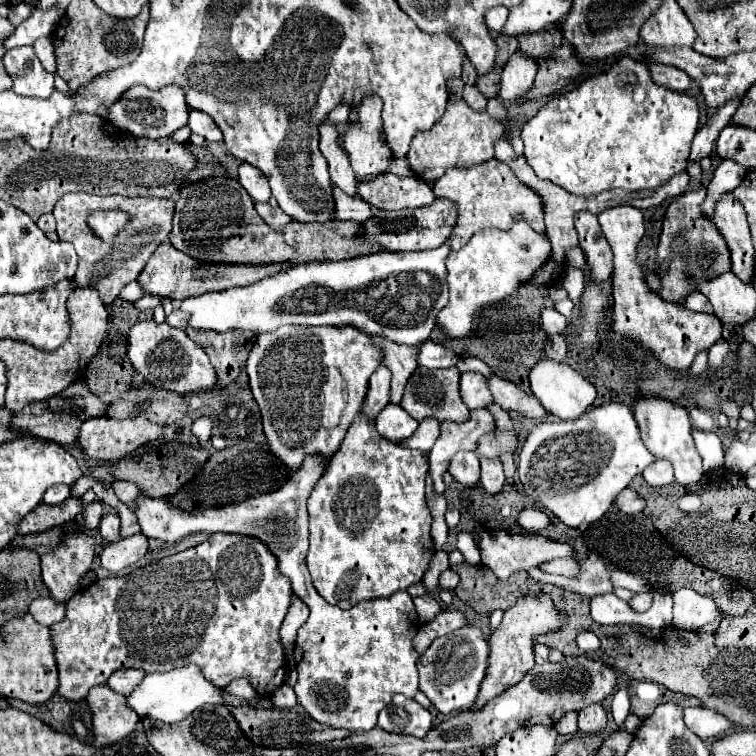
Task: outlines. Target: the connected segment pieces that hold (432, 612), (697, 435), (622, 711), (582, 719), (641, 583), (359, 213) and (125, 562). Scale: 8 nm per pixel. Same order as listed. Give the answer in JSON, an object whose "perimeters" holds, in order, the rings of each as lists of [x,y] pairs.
{"perimeters":[[[[431,594],[413,598],[413,604],[415,604],[415,608],[417,608],[419,618],[423,618],[423,620],[433,620],[433,618],[441,612],[439,602],[437,602]]],[[[693,429],[692,436],[702,458],[704,472],[715,470],[724,465],[725,453],[717,434]]],[[[619,684],[617,692],[613,694],[611,714],[613,714],[615,724],[617,724],[619,728],[623,728],[625,718],[627,718],[627,714],[629,714],[629,694],[627,694],[627,690],[623,690],[623,684]]],[[[589,704],[587,708],[579,710],[577,714],[579,714],[579,722],[577,724],[579,724],[579,730],[583,734],[597,734],[607,724],[607,714],[605,714],[601,704]]],[[[613,570],[611,582],[613,582],[613,586],[627,588],[627,590],[631,590],[631,592],[635,592],[635,594],[649,590],[649,588],[647,588],[647,582],[645,582],[641,576],[631,574],[631,572],[623,572],[623,570]]],[[[335,188],[333,194],[335,194],[335,204],[337,204],[337,212],[335,212],[337,220],[365,222],[375,216],[375,210],[365,200],[357,198],[357,196],[349,196],[349,194],[341,192],[339,188]]],[[[143,534],[119,540],[115,544],[109,544],[101,552],[101,564],[109,572],[117,574],[119,570],[135,564],[139,558],[143,558],[147,552],[147,538]]]]}

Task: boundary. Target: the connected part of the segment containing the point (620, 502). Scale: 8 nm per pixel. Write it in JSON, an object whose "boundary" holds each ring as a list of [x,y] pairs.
{"boundary":[[[625,488],[625,492],[621,492],[621,496],[617,496],[617,506],[625,514],[637,514],[645,508],[645,500],[635,490]]]}

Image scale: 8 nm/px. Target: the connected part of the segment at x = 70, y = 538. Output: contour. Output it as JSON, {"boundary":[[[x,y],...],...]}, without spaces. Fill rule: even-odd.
{"boundary":[[[95,500],[91,504],[87,504],[81,512],[81,520],[79,520],[79,530],[67,534],[61,544],[49,552],[41,556],[41,572],[43,572],[43,582],[45,586],[51,590],[51,596],[59,602],[67,602],[77,590],[79,590],[79,578],[91,568],[93,558],[95,558],[95,530],[99,528],[99,520],[101,520],[101,502]]]}

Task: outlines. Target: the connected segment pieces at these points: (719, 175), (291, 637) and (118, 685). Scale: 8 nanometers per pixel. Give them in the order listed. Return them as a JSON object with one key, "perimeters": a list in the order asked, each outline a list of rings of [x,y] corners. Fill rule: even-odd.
{"perimeters":[[[[723,160],[713,172],[713,178],[707,186],[707,198],[705,198],[705,204],[701,204],[701,210],[709,218],[713,218],[713,204],[717,204],[717,196],[721,196],[721,192],[735,190],[737,184],[743,182],[745,174],[747,174],[747,168],[743,168],[741,164],[733,160]]],[[[293,596],[291,600],[291,608],[283,620],[283,626],[281,626],[281,640],[283,640],[283,646],[285,646],[285,654],[289,656],[289,650],[293,648],[295,644],[295,636],[297,636],[297,630],[307,622],[307,616],[309,616],[309,608],[307,604]]],[[[131,668],[129,670],[117,670],[109,678],[107,686],[111,690],[123,694],[123,696],[129,696],[129,692],[133,692],[133,688],[143,680],[143,676],[145,676],[145,672],[141,672],[141,670],[131,670]]]]}

